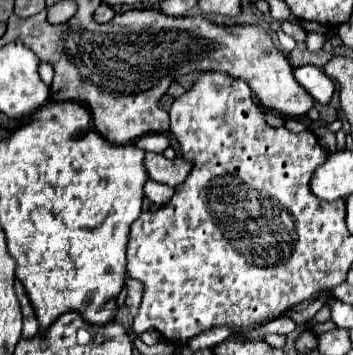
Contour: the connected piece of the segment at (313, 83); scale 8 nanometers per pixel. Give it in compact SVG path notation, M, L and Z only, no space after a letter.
M301 65L295 69L295 79L311 93L311 97L321 103L329 105L333 93L335 93L335 83L315 65Z

